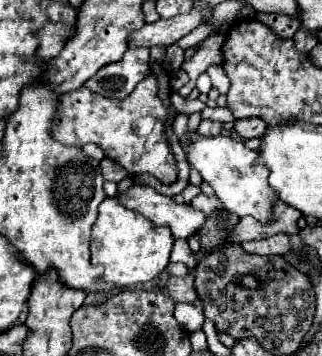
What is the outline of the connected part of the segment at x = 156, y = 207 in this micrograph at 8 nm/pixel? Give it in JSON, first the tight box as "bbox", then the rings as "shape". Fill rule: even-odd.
{"bbox":[116,184,204,238],"shape":[[[132,184],[126,192],[116,196],[122,206],[140,212],[158,226],[170,226],[174,238],[190,238],[196,228],[204,224],[204,214],[196,212],[190,204],[178,204],[170,196],[158,194],[150,186]]]}

